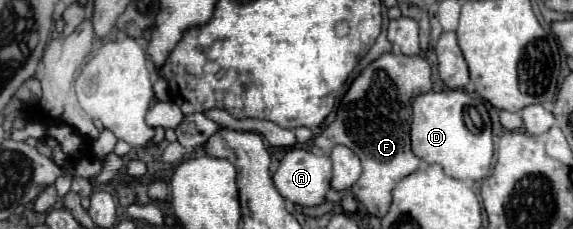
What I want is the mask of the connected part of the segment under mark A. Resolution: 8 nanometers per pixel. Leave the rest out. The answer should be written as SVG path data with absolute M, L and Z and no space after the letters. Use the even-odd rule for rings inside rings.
M302 148L284 154L274 174L274 186L286 200L300 206L318 206L330 190L332 166L328 156L316 156Z

